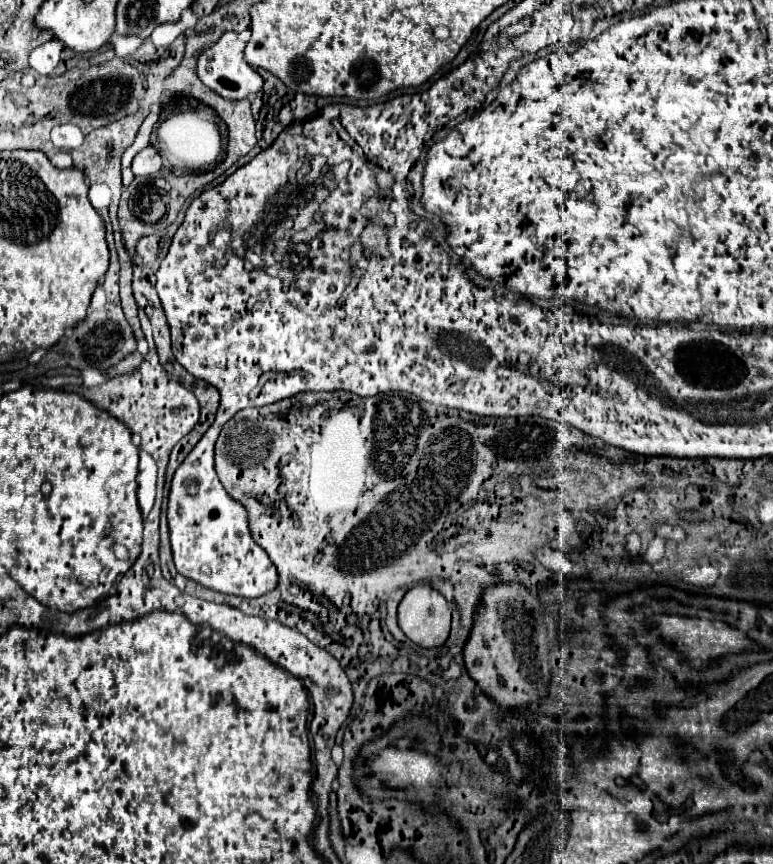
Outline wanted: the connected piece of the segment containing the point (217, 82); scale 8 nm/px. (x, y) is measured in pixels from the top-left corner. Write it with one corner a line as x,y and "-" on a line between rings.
225,32
215,46
207,48
199,56
199,60
197,60
199,80
207,88
211,88
215,94
219,94
221,98
229,98
229,100
243,100
243,98
257,94
263,86
263,78
245,62
243,50
245,50
245,42
241,42
235,32

